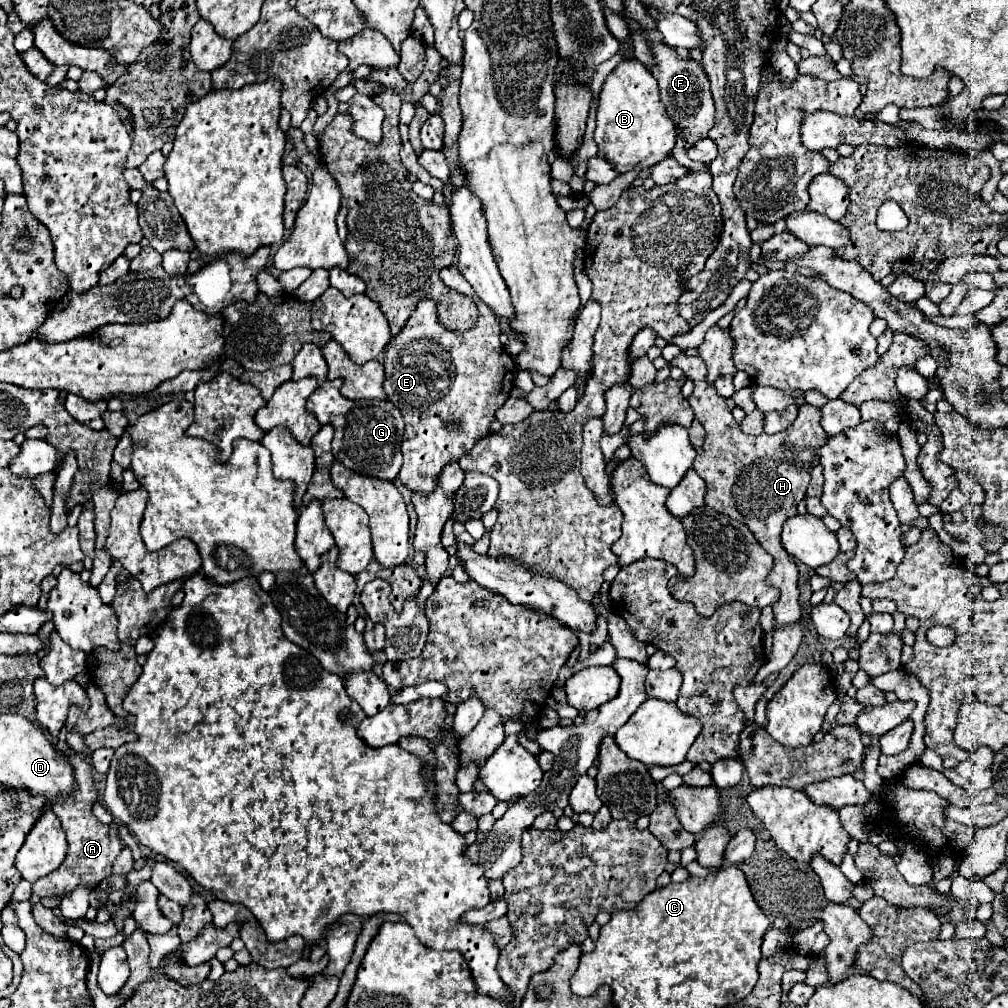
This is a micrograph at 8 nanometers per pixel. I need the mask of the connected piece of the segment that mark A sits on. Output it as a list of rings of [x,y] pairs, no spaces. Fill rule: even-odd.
[[[78,754],[70,756],[68,760],[76,770],[76,796],[74,796],[74,800],[64,800],[60,804],[54,804],[52,810],[62,822],[70,848],[68,848],[64,862],[52,874],[48,874],[32,884],[32,892],[38,894],[40,898],[54,898],[54,896],[66,898],[80,886],[94,890],[100,884],[100,880],[104,880],[112,872],[112,862],[124,848],[120,838],[116,834],[112,834],[114,828],[98,822],[98,818],[92,814],[92,804],[98,798],[96,788],[94,788],[94,778],[92,778],[92,766]]]

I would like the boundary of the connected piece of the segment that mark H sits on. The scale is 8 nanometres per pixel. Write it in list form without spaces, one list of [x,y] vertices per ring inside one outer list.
[[[680,354],[670,364],[678,366],[684,376],[694,380],[694,392],[688,402],[706,430],[706,440],[702,446],[704,454],[696,456],[694,460],[694,470],[706,480],[704,504],[744,522],[758,544],[774,558],[766,582],[780,590],[780,600],[772,606],[776,626],[792,624],[802,616],[798,604],[798,566],[784,552],[780,544],[780,532],[784,520],[796,516],[796,506],[806,496],[806,488],[810,484],[810,468],[820,462],[818,448],[826,440],[826,432],[820,426],[820,410],[804,402],[798,406],[794,424],[786,430],[778,434],[748,436],[734,422],[732,412],[726,408],[726,398],[718,396],[714,386],[704,384],[706,368],[698,356]]]

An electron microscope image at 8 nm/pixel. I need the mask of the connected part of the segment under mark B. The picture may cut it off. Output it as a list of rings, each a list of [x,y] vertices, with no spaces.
[[[636,58],[622,60],[606,78],[596,110],[598,156],[610,162],[618,172],[630,168],[648,168],[662,162],[676,142],[676,126],[660,102],[656,78]]]

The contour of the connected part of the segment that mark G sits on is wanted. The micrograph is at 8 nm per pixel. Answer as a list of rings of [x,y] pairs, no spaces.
[[[324,380],[308,398],[308,412],[312,412],[320,424],[332,424],[336,434],[332,440],[332,454],[346,468],[382,480],[394,480],[400,464],[400,444],[404,434],[404,420],[400,410],[388,400],[348,400],[340,394],[342,380]]]

